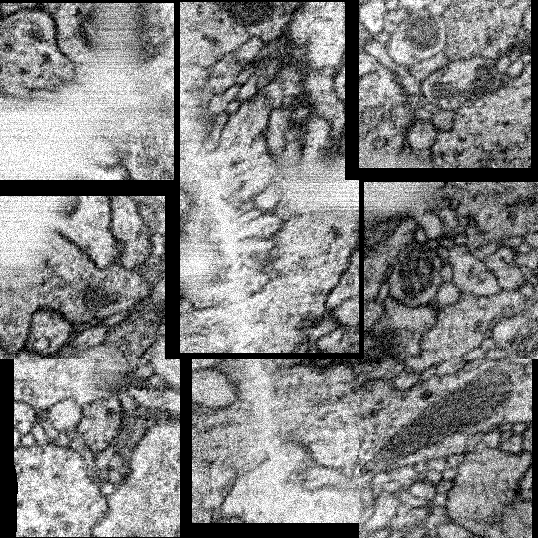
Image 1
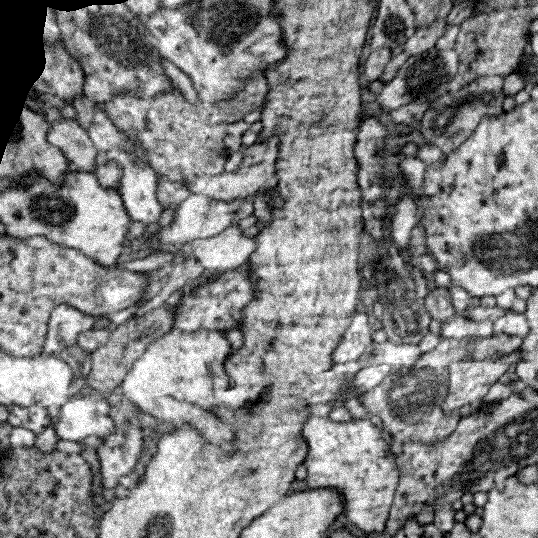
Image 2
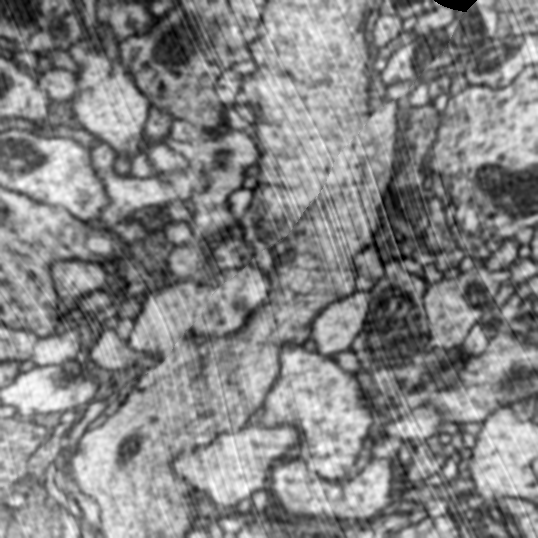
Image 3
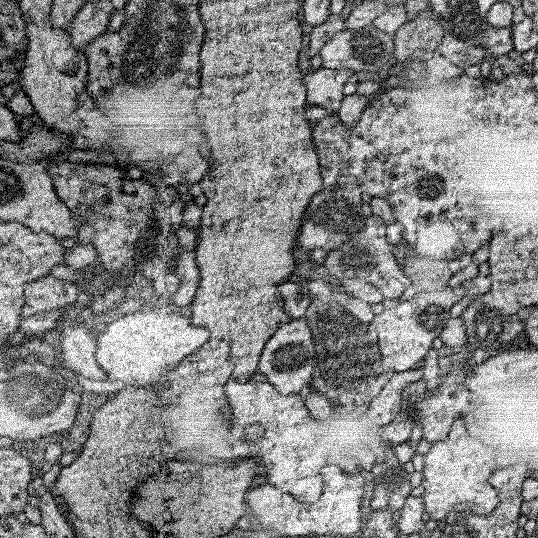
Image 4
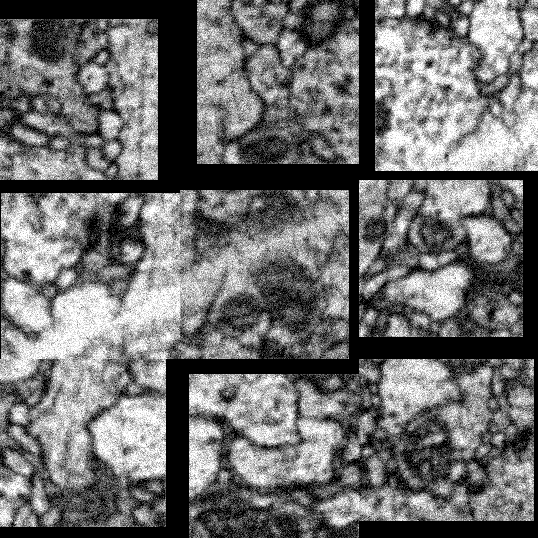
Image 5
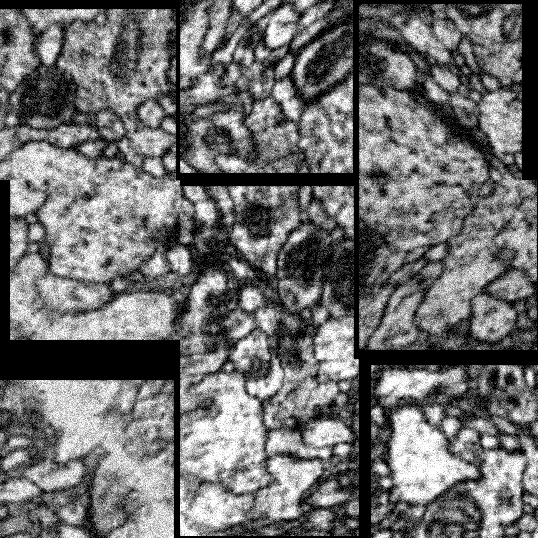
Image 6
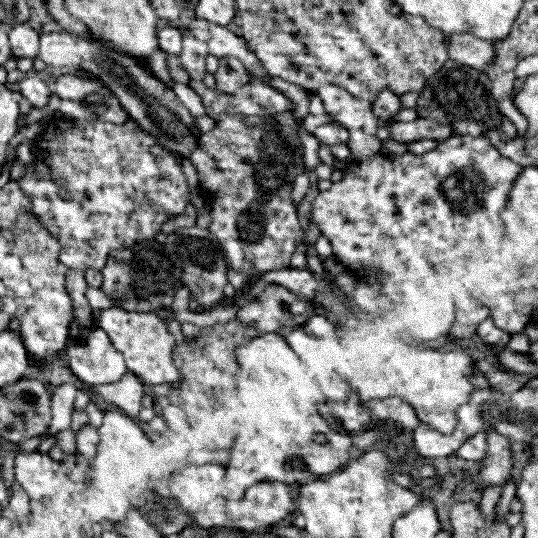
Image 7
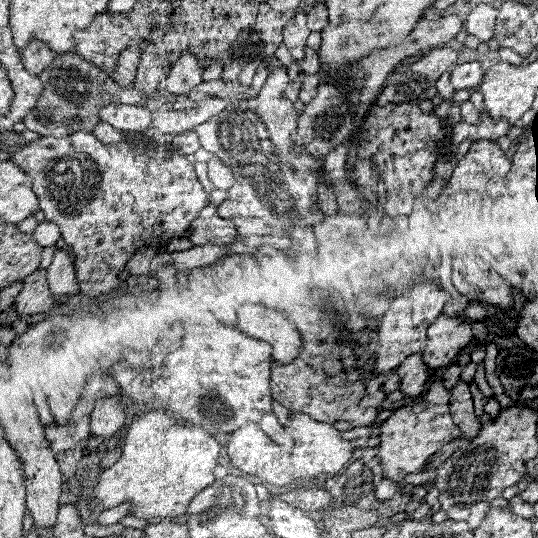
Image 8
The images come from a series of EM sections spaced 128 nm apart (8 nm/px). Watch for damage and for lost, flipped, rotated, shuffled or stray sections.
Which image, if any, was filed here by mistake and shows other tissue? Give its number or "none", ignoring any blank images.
none

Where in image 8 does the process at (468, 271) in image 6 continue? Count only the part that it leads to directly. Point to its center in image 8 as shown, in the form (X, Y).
(460, 204)

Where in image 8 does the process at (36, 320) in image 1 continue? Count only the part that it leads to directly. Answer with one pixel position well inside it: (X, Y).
(32, 298)

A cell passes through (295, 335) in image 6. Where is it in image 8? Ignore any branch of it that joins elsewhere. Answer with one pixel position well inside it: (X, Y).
(325, 385)

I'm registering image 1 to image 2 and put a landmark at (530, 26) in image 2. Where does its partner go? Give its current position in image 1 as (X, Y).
(516, 0)

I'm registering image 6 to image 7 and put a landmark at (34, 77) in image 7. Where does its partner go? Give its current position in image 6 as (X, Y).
(440, 70)

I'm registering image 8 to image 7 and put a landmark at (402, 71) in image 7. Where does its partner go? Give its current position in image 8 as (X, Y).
(121, 62)

